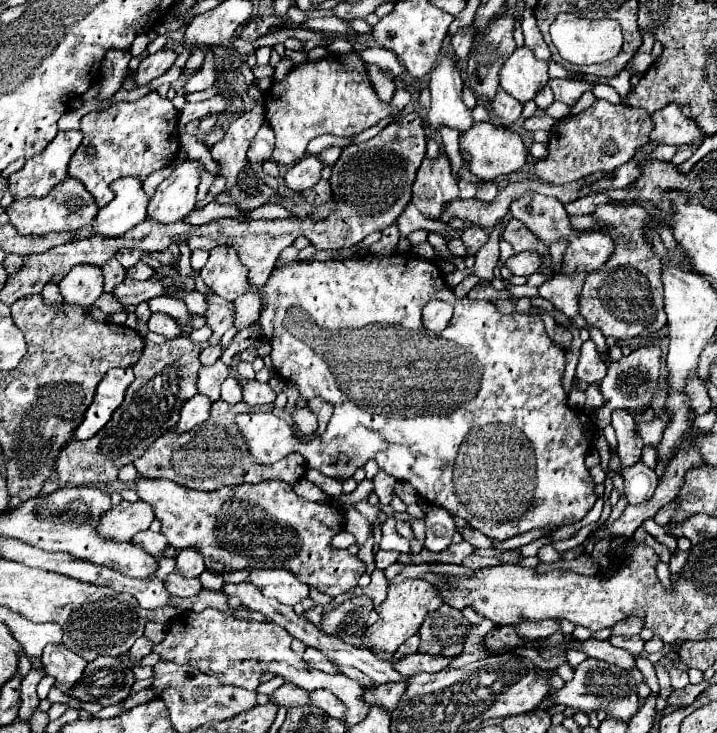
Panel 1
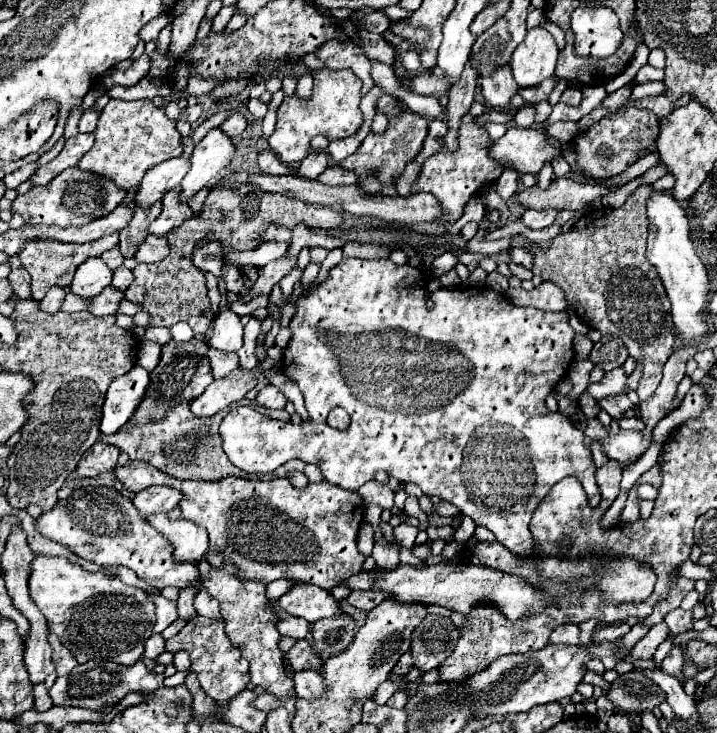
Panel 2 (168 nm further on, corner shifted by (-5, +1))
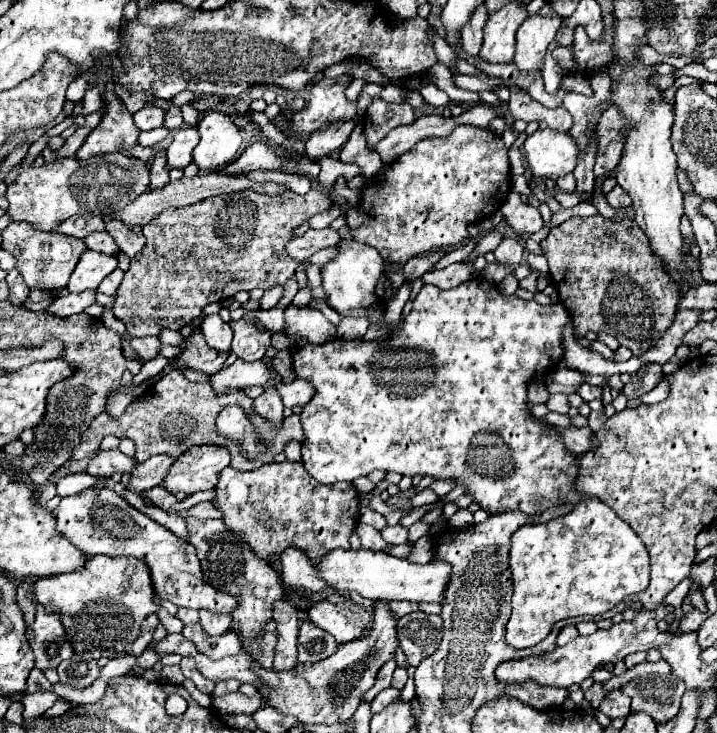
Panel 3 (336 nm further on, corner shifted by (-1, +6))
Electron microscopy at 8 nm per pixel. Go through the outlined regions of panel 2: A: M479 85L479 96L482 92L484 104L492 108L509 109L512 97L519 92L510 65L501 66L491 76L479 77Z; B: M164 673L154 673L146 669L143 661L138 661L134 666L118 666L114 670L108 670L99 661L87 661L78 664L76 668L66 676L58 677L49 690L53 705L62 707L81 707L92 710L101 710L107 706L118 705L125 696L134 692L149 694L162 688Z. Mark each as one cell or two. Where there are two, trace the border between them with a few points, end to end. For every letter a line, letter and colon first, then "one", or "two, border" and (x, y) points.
A: one
B: one

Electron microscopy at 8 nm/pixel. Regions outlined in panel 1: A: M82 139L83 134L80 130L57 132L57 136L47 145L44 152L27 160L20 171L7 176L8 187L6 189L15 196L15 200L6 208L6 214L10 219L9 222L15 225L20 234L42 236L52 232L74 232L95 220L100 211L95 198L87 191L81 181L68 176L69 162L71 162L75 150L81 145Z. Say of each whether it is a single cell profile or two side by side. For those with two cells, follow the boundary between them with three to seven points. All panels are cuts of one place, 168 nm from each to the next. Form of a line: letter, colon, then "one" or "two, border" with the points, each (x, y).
A: two, border (67, 175), (43, 196), (25, 196), (15, 199)

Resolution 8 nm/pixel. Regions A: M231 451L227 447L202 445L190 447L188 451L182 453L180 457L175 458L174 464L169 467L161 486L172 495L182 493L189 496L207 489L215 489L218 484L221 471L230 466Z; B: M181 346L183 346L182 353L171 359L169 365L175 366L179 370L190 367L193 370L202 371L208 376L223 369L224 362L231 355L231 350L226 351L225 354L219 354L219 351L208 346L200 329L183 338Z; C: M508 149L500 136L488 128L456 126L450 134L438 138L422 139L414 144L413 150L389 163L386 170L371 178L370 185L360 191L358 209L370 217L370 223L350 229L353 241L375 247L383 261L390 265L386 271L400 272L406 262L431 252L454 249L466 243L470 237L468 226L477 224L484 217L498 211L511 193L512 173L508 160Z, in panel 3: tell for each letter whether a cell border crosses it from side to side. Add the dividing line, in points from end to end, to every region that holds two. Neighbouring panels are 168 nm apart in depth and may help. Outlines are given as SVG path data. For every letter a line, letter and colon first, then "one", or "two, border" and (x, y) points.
A: one
B: one
C: one

